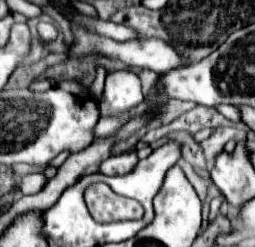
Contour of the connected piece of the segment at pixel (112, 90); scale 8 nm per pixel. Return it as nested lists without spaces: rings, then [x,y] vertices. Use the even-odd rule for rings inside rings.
[[[115,71],[105,79],[103,101],[99,103],[101,117],[119,117],[143,101],[141,81],[133,71]]]

